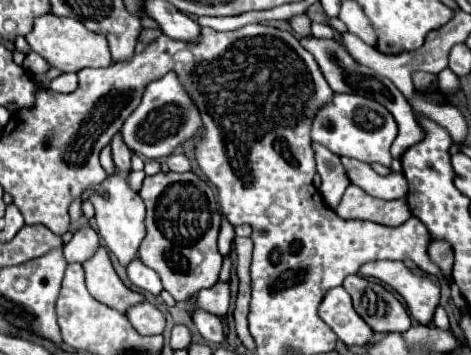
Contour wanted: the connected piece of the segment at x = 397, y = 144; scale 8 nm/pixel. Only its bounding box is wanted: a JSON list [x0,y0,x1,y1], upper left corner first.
[300,36,426,158]

